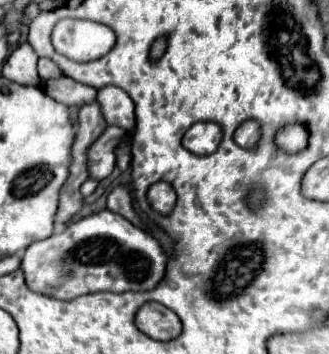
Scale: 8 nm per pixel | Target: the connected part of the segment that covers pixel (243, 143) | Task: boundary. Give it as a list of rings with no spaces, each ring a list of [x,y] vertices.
[[[255,120],[243,123],[235,132],[234,140],[242,148],[251,149],[257,146],[260,139],[260,125]]]

